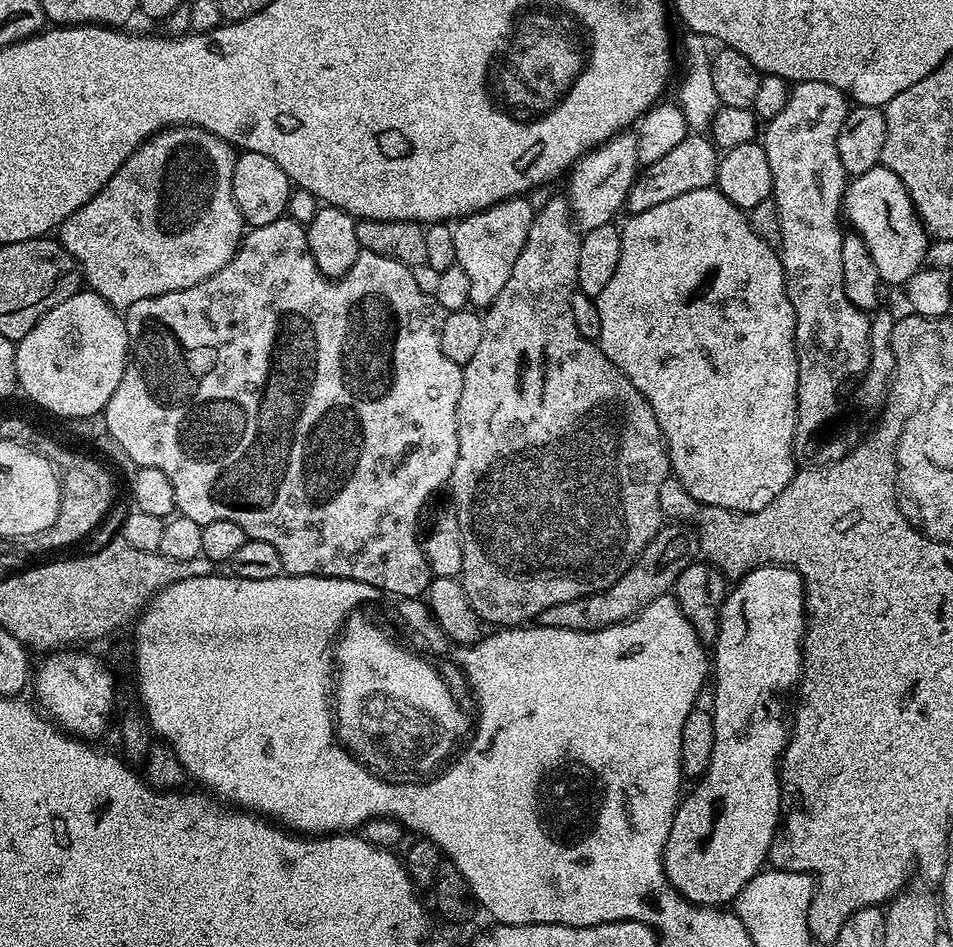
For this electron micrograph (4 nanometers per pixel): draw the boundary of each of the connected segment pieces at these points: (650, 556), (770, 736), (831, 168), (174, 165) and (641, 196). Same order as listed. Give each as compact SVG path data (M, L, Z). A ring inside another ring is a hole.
M669 523L661 527L657 536L646 546L646 550L642 550L630 570L626 570L626 574L622 574L622 578L618 578L614 586L598 594L590 594L574 602L558 602L558 606L542 610L538 618L539 627L593 632L632 620L643 608L650 606L654 598L671 593L675 589L678 574L682 574L682 570L686 570L686 566L693 563L695 556L692 555L697 555L697 552L697 533L683 523Z
M763 564L760 568L750 570L731 585L728 597L720 611L720 628L716 631L714 647L714 680L716 676L716 689L712 692L710 711L714 722L714 754L710 756L710 766L703 776L699 777L696 789L685 795L674 814L674 822L670 826L670 834L666 838L664 847L664 872L672 887L677 888L692 904L701 906L728 906L735 901L736 896L765 867L768 860L768 851L772 839L776 836L776 829L780 827L782 813L780 811L780 757L788 745L790 735L789 725L784 725L780 717L780 704L776 701L776 692L784 692L787 688L795 689L800 683L804 670L804 630L806 627L806 613L804 610L804 580L793 568L778 564Z
M799 82L789 91L786 107L779 114L774 114L772 120L767 121L765 130L762 132L762 143L766 150L766 159L770 162L770 174L772 175L771 199L776 201L778 215L782 218L782 242L779 246L780 261L784 267L784 290L790 298L790 306L794 306L794 318L796 319L796 361L798 362L798 402L796 403L796 429L794 430L794 446L792 457L801 469L821 468L823 464L829 463L837 455L835 443L823 444L820 441L819 432L831 422L836 416L836 407L839 406L840 387L847 382L851 376L860 378L868 369L870 362L870 334L871 319L869 313L863 312L850 298L846 298L846 290L842 286L842 242L844 241L845 229L840 228L842 224L842 205L844 202L844 190L846 187L846 173L842 162L838 158L838 130L842 130L842 122L846 122L850 111L850 101L843 92L839 92L834 86L826 82Z
M191 124L166 126L161 132L155 132L137 148L134 148L130 155L124 157L122 166L114 174L114 178L110 178L106 182L106 186L102 186L98 190L98 194L94 194L90 198L90 202L86 202L81 208L74 210L74 214L70 214L70 218L60 222L58 239L61 246L76 259L83 283L91 291L97 292L113 308L126 310L130 306L134 306L134 302L142 302L142 298L154 298L162 294L186 290L190 286L218 274L218 270L222 270L222 266L226 266L226 262L230 262L230 258L234 258L234 254L240 248L240 241L246 235L246 225L234 202L234 190L232 189L234 162L237 155L237 149L229 141L218 138L213 132L206 131L202 126Z
M689 134L674 150L667 151L658 162L645 167L637 175L632 182L632 189L628 191L627 211L635 214L642 210L650 210L650 206L670 202L670 198L678 198L678 194L690 194L690 190L713 187L719 165L718 149L711 139L704 134Z

